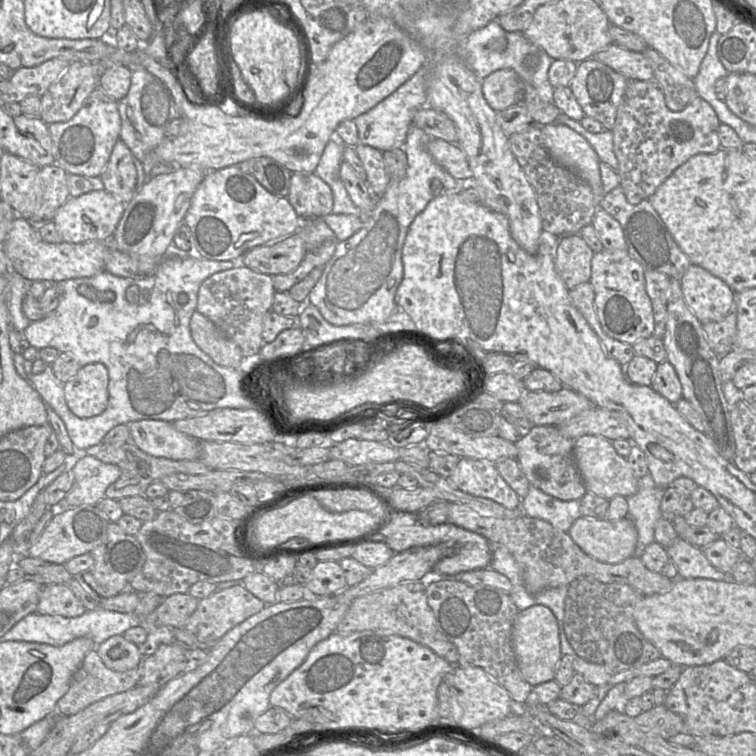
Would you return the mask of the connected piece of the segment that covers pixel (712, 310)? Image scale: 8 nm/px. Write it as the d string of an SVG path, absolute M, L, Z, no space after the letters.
M691 263L680 283L686 304L702 324L722 321L735 310L736 293L701 266Z

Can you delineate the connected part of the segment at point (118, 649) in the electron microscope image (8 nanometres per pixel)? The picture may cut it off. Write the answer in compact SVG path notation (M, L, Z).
M122 635L111 636L95 650L105 666L117 672L138 668L143 659L138 645L127 641Z

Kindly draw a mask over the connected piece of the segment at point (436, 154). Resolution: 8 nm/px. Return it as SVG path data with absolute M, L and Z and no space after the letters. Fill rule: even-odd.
M428 138L427 150L433 159L453 178L472 178L465 152L457 143L448 143L441 139Z

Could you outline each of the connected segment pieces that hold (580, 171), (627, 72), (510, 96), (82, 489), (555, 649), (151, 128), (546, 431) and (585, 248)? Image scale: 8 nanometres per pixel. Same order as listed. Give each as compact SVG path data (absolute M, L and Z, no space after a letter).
M558 121L541 127L543 143L559 165L574 172L591 188L597 204L604 197L600 177L600 160L591 145L580 134Z
M610 44L592 58L622 74L627 80L648 81L654 78L653 68L643 52L634 52Z
M504 68L492 72L482 80L482 92L488 105L500 112L522 103L524 82L514 70Z
M85 455L75 462L71 490L65 499L71 507L97 505L105 496L106 489L121 475L121 469L99 459Z
M537 604L518 611L512 630L512 645L520 673L530 685L534 687L555 679L562 653L557 621L547 606Z
M145 69L132 72L129 91L118 101L118 111L121 118L120 139L140 161L165 139L167 125L179 117L176 103L168 87Z
M533 425L531 429L525 431L525 434L515 442L515 445L518 449L516 459L530 485L563 501L580 500L587 493L573 457L574 440L564 437L557 427Z
M579 233L561 236L553 252L555 268L569 290L590 280L594 251Z

